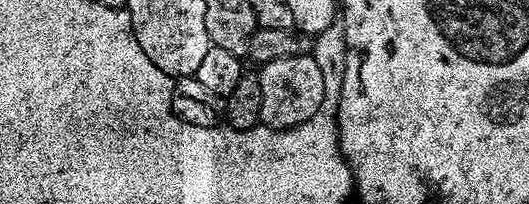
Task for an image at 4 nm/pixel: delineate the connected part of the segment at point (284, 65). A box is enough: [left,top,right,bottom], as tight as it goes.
[258,53,325,129]

